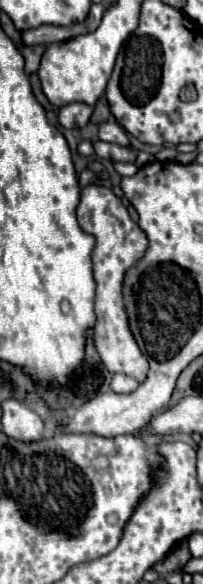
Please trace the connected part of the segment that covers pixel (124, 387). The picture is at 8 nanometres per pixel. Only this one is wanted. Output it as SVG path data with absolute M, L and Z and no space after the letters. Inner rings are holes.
M115 374L113 376L113 382L111 382L111 390L117 392L117 394L129 394L137 386L139 386L139 382L133 380L131 376L125 376L125 374Z

